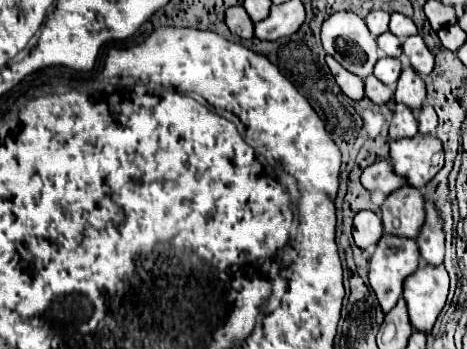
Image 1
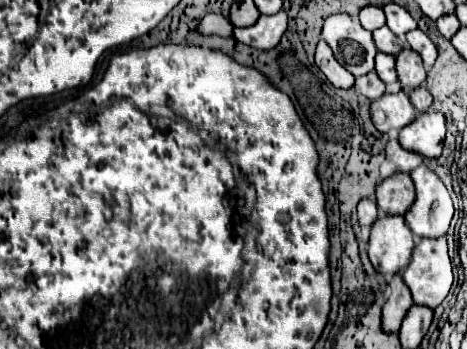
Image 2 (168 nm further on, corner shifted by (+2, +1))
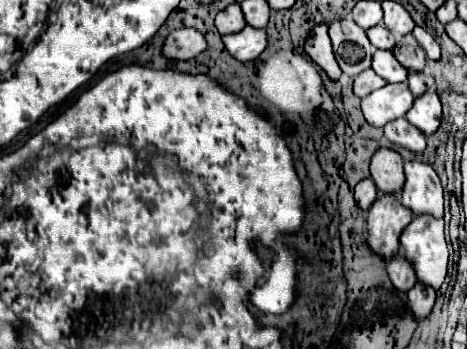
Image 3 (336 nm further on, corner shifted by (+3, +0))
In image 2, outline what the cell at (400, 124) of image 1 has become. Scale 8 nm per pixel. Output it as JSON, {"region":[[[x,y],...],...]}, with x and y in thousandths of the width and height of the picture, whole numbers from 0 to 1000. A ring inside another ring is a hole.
{"region":[[[831,258],[792,298],[792,332],[814,378],[861,372],[891,338],[891,315],[874,269],[857,258]]]}

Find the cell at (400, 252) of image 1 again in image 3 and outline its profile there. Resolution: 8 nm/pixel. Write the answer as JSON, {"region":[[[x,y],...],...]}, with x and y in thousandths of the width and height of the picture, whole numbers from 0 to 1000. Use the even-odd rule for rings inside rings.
{"region":[[[812,547],[807,576],[790,599],[786,702],[799,725],[833,748],[854,725],[854,679],[880,639],[884,616],[859,587],[854,559],[824,559]]]}

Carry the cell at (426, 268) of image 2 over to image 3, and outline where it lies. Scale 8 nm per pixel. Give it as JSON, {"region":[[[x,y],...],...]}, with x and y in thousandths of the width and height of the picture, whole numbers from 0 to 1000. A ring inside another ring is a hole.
{"region":[[[889,622],[859,673],[859,725],[884,759],[901,817],[944,828],[957,794],[957,696],[949,628]]]}

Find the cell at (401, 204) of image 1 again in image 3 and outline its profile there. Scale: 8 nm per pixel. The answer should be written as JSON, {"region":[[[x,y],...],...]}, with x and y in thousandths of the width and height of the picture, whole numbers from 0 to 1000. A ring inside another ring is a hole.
{"region":[[[816,427],[794,456],[794,513],[803,519],[807,542],[820,553],[859,553],[867,530],[863,461],[859,444],[833,427]]]}

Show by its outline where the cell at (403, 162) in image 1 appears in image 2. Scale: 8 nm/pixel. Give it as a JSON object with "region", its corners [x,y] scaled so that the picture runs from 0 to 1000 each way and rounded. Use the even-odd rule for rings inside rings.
{"region":[[[912,315],[899,321],[882,355],[857,372],[857,413],[912,453],[946,441],[946,407],[955,384],[955,344],[946,321]]]}

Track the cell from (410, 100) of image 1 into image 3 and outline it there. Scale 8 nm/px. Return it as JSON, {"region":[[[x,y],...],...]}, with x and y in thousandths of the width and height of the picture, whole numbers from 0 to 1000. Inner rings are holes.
{"region":[[[876,95],[859,112],[850,112],[846,135],[842,135],[842,158],[850,163],[850,175],[872,198],[872,203],[906,203],[910,198],[910,146],[901,140],[901,129],[893,129],[889,106]]]}

